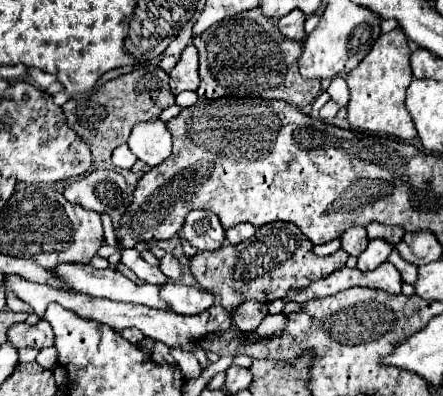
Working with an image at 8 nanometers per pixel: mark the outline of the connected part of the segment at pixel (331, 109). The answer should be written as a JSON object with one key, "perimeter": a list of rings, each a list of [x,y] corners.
{"perimeter":[[[329,100],[320,110],[319,119],[323,123],[331,122],[331,120],[337,115],[339,106],[333,101]]]}

